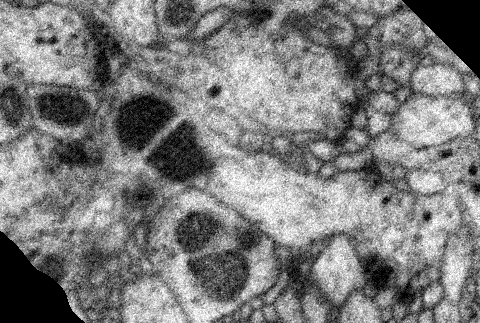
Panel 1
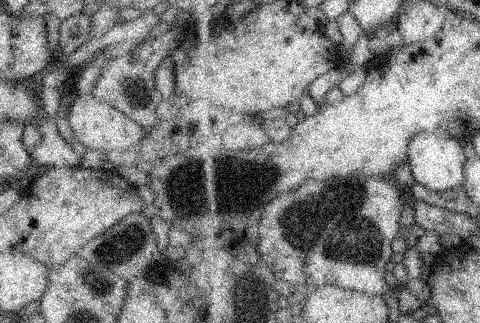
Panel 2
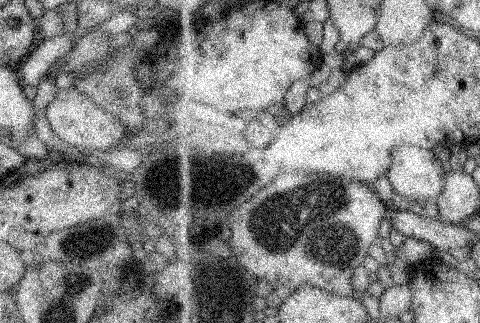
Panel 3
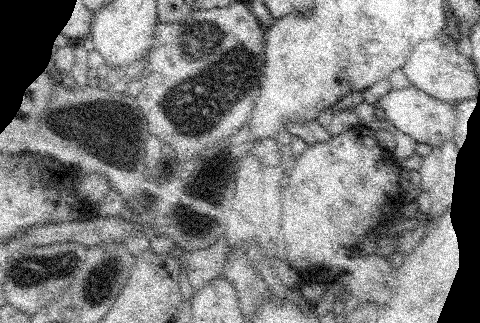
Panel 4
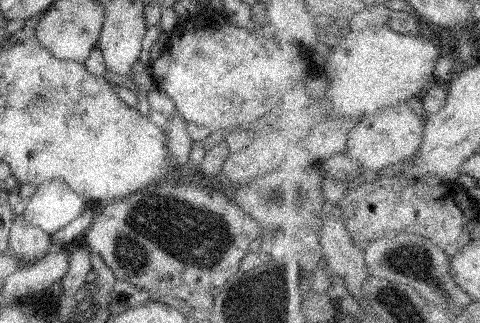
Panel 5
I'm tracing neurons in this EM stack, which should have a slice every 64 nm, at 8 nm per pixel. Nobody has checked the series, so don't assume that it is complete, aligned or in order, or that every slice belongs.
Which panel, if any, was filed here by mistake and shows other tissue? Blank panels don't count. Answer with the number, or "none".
none

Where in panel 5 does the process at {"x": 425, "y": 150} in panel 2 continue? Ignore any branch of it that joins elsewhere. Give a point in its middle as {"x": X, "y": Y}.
{"x": 52, "y": 205}

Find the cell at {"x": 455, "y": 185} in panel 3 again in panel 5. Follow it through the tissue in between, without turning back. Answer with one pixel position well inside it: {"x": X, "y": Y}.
{"x": 28, "y": 244}

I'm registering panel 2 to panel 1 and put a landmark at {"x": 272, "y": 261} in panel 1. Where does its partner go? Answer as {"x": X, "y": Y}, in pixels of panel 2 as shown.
{"x": 378, "y": 192}

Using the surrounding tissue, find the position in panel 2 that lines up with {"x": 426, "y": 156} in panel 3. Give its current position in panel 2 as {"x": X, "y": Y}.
{"x": 449, "y": 150}

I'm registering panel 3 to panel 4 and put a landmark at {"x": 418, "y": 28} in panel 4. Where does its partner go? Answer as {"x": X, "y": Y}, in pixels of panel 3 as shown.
{"x": 430, "y": 44}

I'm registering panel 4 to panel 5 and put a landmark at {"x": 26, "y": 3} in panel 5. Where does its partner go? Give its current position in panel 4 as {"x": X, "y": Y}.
{"x": 479, "y": 39}

